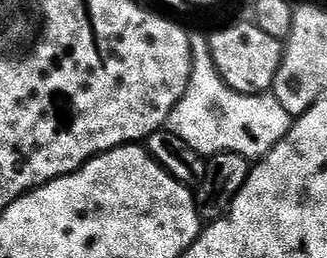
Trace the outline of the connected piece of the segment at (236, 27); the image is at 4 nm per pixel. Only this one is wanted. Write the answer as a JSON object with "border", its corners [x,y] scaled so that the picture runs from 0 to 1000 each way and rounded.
{"border":[[[777,85],[719,89],[642,140],[639,194],[670,291],[725,360],[810,368],[838,341],[847,267],[865,233],[869,171],[804,128]]]}

